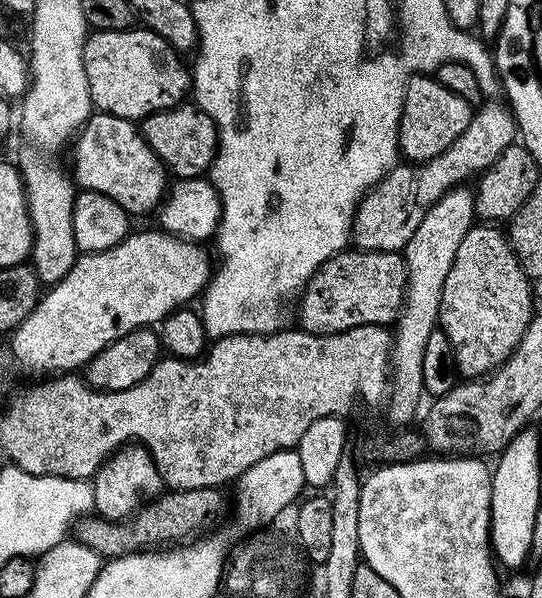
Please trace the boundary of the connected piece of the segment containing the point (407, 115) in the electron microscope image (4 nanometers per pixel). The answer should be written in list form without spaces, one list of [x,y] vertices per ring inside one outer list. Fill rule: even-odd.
[[[418,75],[410,77],[405,88],[405,102],[401,112],[401,122],[397,128],[397,147],[400,156],[409,163],[424,163],[439,156],[471,123],[475,109],[467,99],[459,99],[455,91],[439,84],[436,76]]]

